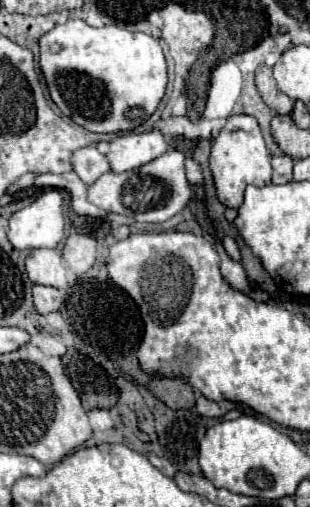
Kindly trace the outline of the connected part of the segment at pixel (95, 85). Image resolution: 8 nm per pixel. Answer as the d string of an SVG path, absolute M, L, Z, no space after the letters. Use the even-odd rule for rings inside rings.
M69 18L39 38L39 66L57 108L89 132L131 132L159 106L167 64L155 38L115 24L93 28L79 18Z

